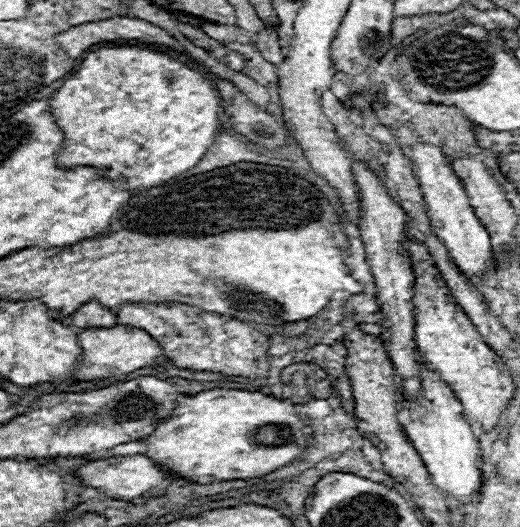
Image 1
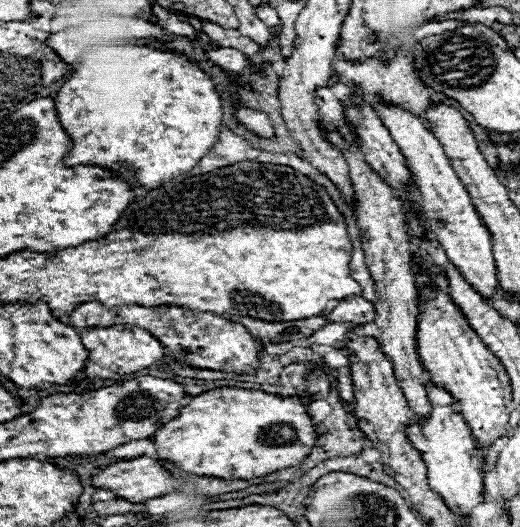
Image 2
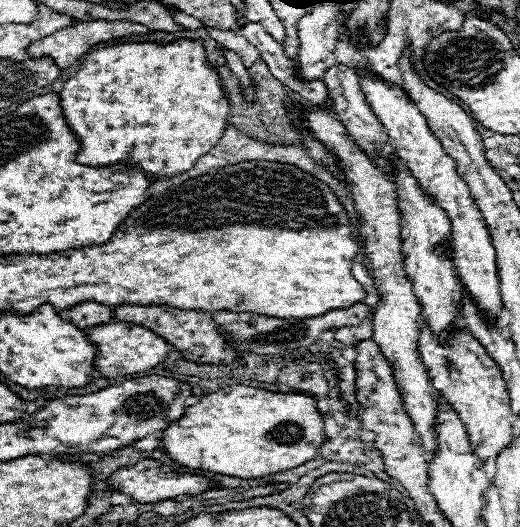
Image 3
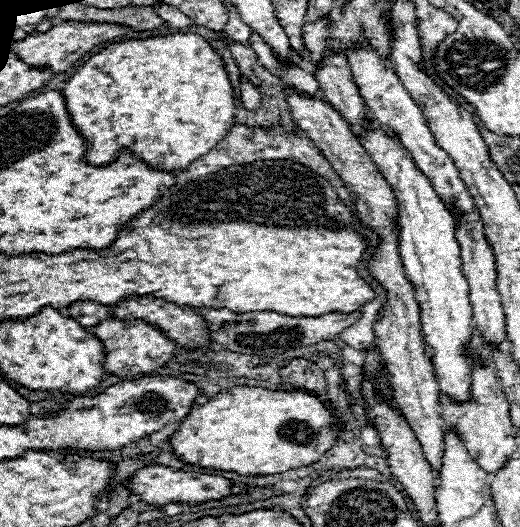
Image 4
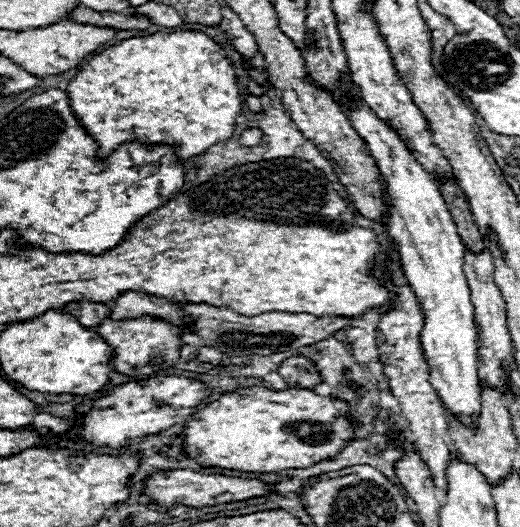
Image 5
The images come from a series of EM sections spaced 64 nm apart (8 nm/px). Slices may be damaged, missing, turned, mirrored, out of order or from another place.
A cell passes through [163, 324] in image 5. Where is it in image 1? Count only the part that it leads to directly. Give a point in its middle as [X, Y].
[106, 353]

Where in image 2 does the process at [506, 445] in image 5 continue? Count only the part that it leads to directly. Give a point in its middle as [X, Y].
[456, 358]

